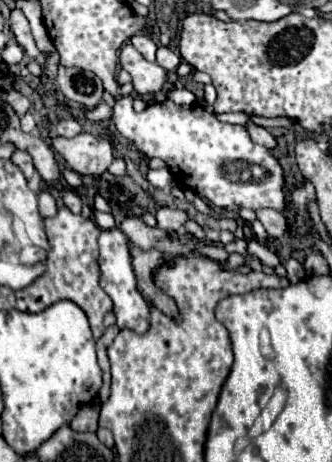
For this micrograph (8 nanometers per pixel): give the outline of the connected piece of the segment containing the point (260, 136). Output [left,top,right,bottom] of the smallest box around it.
[247,124,277,150]

